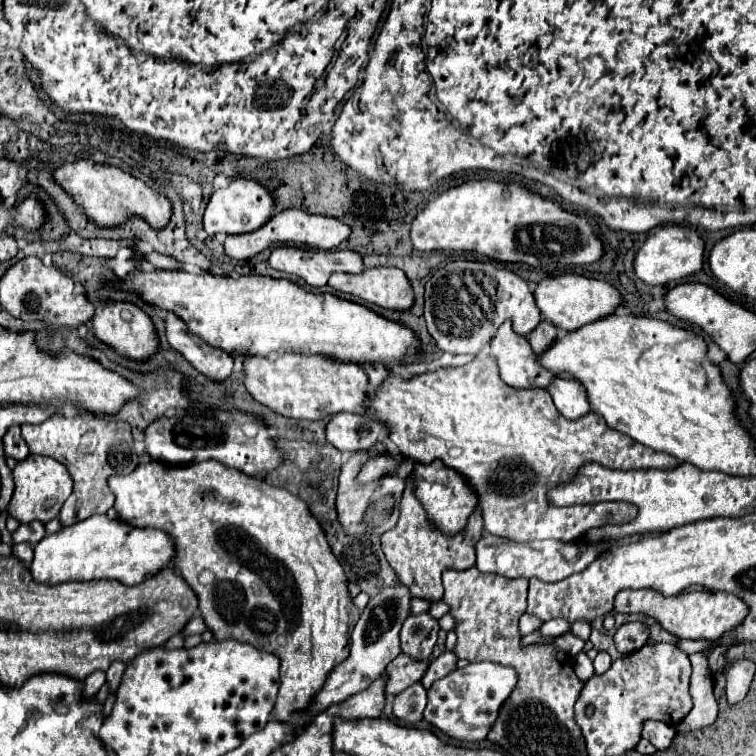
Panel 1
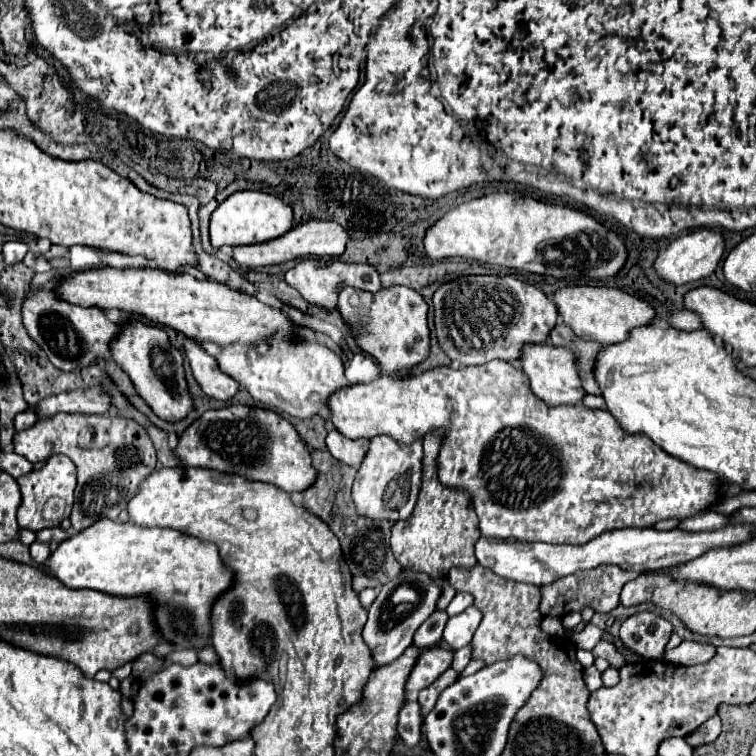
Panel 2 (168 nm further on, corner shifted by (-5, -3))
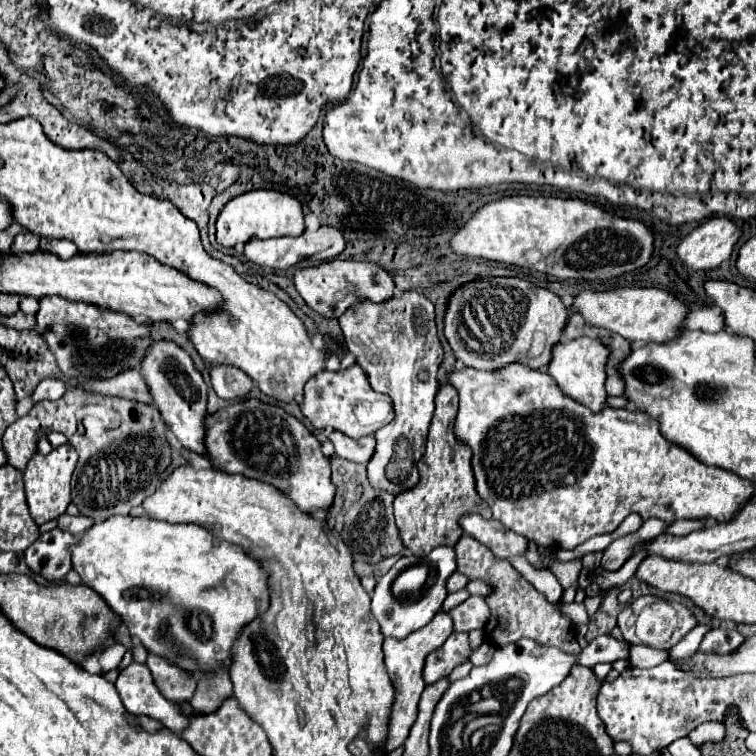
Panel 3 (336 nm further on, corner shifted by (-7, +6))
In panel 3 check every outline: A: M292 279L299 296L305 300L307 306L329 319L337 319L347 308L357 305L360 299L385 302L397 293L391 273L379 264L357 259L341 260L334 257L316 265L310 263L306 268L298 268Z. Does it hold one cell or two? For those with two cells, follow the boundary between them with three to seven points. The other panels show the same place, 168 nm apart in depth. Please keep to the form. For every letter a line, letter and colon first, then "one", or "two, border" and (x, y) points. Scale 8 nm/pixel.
A: one

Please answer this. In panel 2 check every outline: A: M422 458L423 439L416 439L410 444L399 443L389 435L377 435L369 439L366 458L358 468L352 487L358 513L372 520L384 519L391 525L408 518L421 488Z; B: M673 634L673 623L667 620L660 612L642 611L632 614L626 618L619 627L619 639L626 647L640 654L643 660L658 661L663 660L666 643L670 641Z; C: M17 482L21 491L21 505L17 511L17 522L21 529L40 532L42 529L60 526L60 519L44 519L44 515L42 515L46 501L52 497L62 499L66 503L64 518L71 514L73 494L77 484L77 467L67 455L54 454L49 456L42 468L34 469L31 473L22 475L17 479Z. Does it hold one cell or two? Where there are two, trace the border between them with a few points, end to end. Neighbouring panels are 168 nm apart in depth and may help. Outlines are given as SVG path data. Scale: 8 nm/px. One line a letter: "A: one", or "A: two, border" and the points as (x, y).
A: one
B: one
C: one

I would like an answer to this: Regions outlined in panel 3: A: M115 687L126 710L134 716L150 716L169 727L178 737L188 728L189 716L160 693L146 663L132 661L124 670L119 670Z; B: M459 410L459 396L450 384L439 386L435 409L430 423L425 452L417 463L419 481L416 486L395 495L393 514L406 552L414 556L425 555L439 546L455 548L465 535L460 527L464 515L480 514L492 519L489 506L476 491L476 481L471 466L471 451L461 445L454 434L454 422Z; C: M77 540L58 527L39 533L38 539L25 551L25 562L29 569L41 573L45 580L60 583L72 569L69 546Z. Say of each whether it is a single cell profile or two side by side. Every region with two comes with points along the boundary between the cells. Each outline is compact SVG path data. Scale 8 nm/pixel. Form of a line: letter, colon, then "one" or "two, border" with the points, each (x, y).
A: one
B: one
C: one

